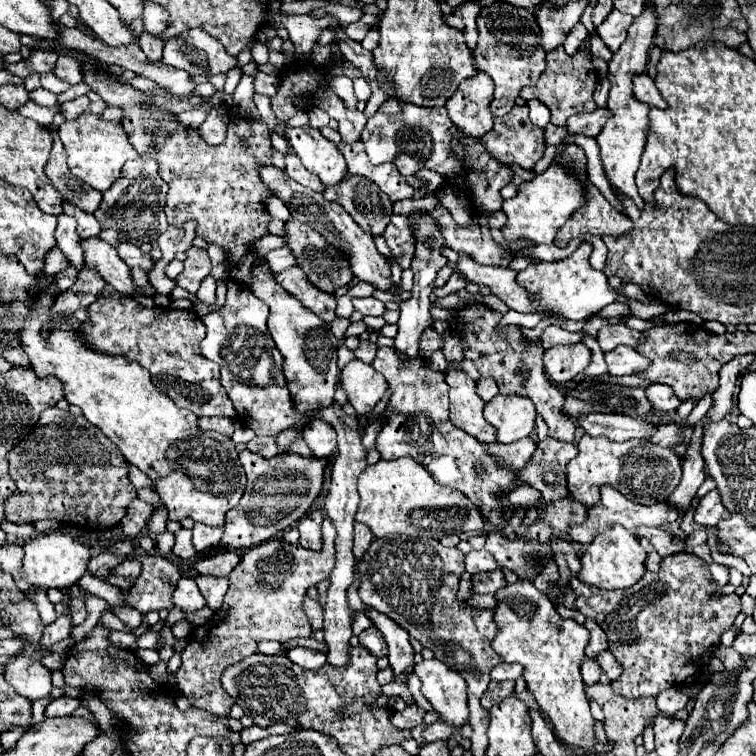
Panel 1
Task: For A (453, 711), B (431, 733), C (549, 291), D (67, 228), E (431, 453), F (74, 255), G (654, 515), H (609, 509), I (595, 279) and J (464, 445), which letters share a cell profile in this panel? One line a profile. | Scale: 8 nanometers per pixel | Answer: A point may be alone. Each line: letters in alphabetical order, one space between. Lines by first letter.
A
B
C I
D F
E J
G H

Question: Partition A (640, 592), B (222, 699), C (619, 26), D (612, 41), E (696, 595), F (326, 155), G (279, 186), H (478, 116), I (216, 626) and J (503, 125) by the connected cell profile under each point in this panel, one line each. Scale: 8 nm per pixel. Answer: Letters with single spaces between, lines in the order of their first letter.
A E
B I
C D
F
G
H
J

